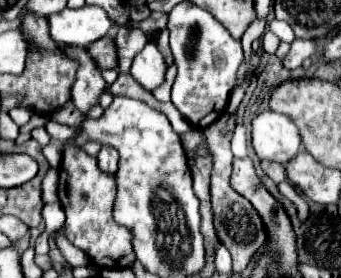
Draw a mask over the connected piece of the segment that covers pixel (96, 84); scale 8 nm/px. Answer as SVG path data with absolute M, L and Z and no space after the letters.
M66 46L64 52L72 60L76 60L80 66L76 72L76 80L72 84L72 100L74 100L74 106L78 106L78 110L82 110L86 114L86 110L90 106L98 104L98 96L104 92L106 82L100 74L100 68L94 62L94 58L86 52L86 48Z

